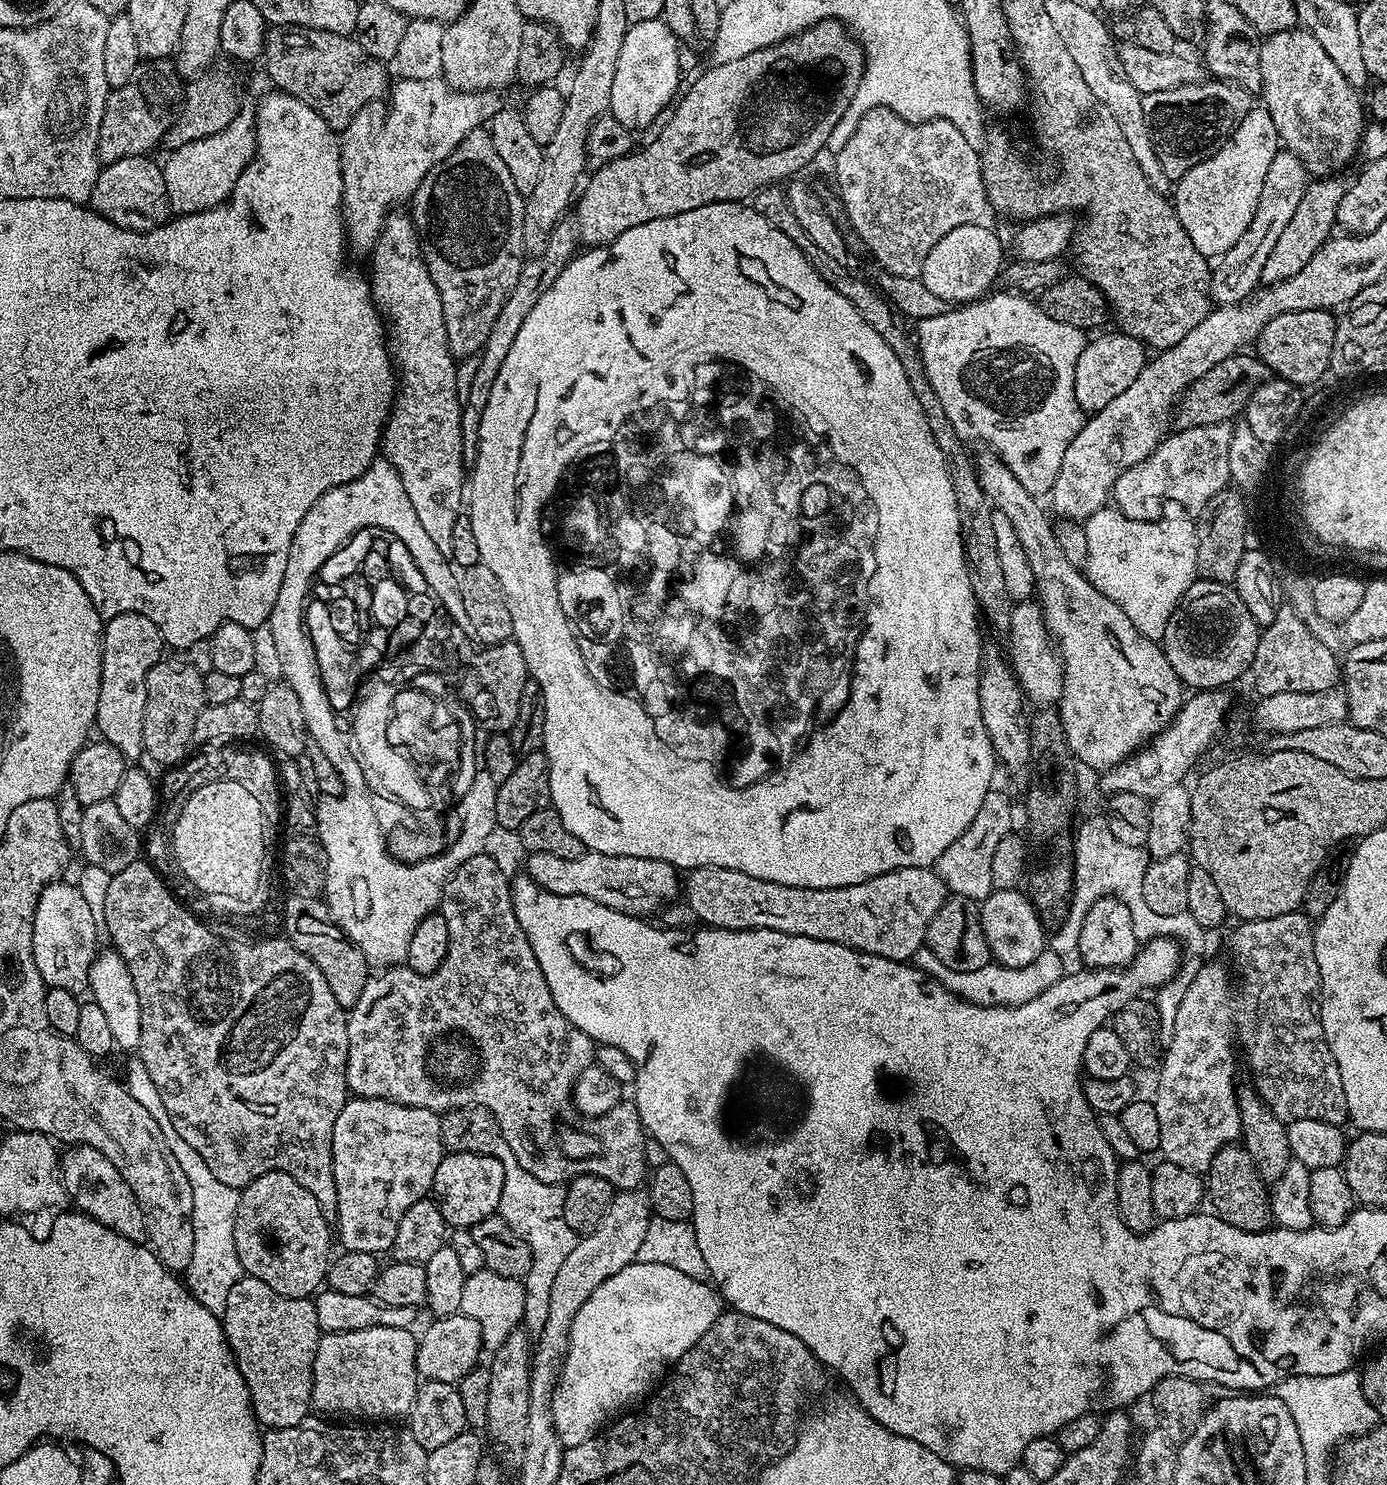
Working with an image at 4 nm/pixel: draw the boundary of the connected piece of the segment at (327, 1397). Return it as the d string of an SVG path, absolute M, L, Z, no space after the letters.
M371 1328L353 1332L330 1332L320 1337L318 1354L314 1358L312 1406L317 1413L332 1418L365 1416L368 1422L392 1422L395 1416L407 1417L418 1387L416 1371L417 1337L407 1328Z

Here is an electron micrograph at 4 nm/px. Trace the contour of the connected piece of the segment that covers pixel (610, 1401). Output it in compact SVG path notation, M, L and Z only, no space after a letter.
M634 1263L618 1270L614 1278L606 1278L606 1282L602 1282L602 1286L598 1286L586 1302L582 1302L582 1310L574 1314L568 1335L568 1353L564 1355L556 1386L552 1390L552 1421L565 1449L597 1435L605 1423L604 1416L619 1417L632 1406L627 1404L634 1403L639 1396L647 1397L661 1377L700 1341L702 1334L714 1326L721 1314L722 1300L717 1289L703 1279L682 1274L673 1266Z

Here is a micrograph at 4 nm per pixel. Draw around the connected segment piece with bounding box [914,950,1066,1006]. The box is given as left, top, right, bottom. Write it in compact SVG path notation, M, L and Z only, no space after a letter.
M921 950L916 953L914 963L921 972L927 972L931 979L946 986L954 994L958 994L964 1000L984 1006L1002 1006L1003 1004L1021 1004L1030 1002L1030 998L1038 998L1042 990L1054 986L1061 976L1065 975L1065 961L1058 953L1045 950L1030 962L1030 966L1018 966L1007 968L998 963L982 966L982 970L950 970L950 966L943 964L933 952Z

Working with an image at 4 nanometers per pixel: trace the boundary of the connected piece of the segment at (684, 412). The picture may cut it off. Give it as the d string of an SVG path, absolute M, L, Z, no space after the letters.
M717 202L717 203L715 203L715 204L707 204L707 205L706 205L706 206L698 206L698 210L686 210L686 211L685 211L685 212L683 212L683 213L682 213L682 214L674 214L674 215L673 215L673 216L671 216L671 217L670 217L670 218L654 218L654 222L642 222L642 226L633 226L633 228L631 228L631 229L630 229L630 230L626 230L626 234L618 234L618 238L614 238L614 242L610 242L610 243L609 243L609 244L602 244L602 245L599 245L599 246L592 246L592 247L589 247L589 248L588 248L588 249L587 249L587 250L584 250L584 251L581 251L581 252L580 252L580 253L579 253L579 254L577 254L577 255L575 255L575 256L573 256L573 257L572 257L572 260L571 260L571 262L569 262L569 263L568 263L568 264L567 264L567 265L566 265L566 267L565 267L565 268L564 268L564 269L562 269L562 271L561 271L561 272L560 272L560 273L559 273L559 274L558 274L558 278L554 278L554 282L553 282L553 283L552 283L552 284L551 284L551 285L550 285L550 287L549 287L549 288L547 288L547 289L546 289L546 291L545 291L545 292L544 292L544 293L543 293L543 294L542 294L542 298L538 298L538 302L534 302L534 310L530 310L530 314L526 314L526 322L522 322L522 326L521 326L521 327L520 327L520 329L518 329L518 334L517 334L517 335L516 335L516 337L514 337L514 346L510 346L510 354L506 354L506 362L502 362L502 370L498 370L498 378L494 378L494 386L490 386L490 402L486 402L486 410L485 410L485 411L484 411L484 413L483 413L483 414L482 414L482 422L481 422L481 423L480 423L480 429L479 429L479 430L478 430L478 438L479 438L479 439L480 439L480 441L479 441L479 442L478 442L478 446L477 446L477 447L476 447L476 459L475 459L475 461L474 461L474 463L473 463L473 464L472 464L472 465L471 465L471 468L470 468L470 483L469 483L469 484L468 484L468 485L467 485L467 488L466 488L466 514L467 514L467 515L468 515L468 516L469 516L469 518L470 518L470 519L472 519L472 525L473 525L473 526L474 526L474 538L475 538L475 540L476 540L476 541L477 541L477 542L478 542L478 554L479 554L479 555L480 555L480 563L482 563L482 564L485 564L485 565L486 565L486 566L490 566L490 570L491 570L491 572L493 572L493 573L494 573L494 575L495 575L495 576L496 576L496 577L497 577L497 578L498 578L498 582L502 582L502 590L503 590L503 591L504 591L504 593L505 593L505 594L506 594L506 598L507 598L507 599L508 599L508 605L509 605L509 606L510 606L510 618L511 618L511 619L512 619L512 640L513 640L513 641L514 641L514 642L515 642L515 644L516 644L516 645L518 645L518 647L519 647L519 648L520 648L520 649L521 649L521 650L522 650L522 658L526 658L526 666L527 666L527 667L528 667L528 675L529 675L529 677L531 677L531 679L534 679L534 680L536 680L536 681L537 681L537 682L538 682L538 686L542 686L542 694L543 694L543 695L544 695L544 709L545 709L545 710L546 710L546 718L545 718L545 719L544 719L544 743L543 743L543 745L542 745L542 751L544 751L544 752L545 752L545 753L546 753L546 755L548 755L548 765L549 765L549 766L550 766L550 794L551 794L551 795L552 795L552 803L551 803L551 807L553 807L553 808L555 808L555 810L556 810L556 813L558 813L558 815L560 815L560 817L561 817L561 818L562 818L562 822L566 822L566 830L570 830L570 834L574 834L574 838L578 838L578 839L579 839L579 840L580 840L580 841L581 841L581 842L582 842L582 843L584 843L584 846L585 846L585 849L588 849L588 850L591 850L591 851L593 851L593 852L601 852L601 853L602 853L602 854L618 854L618 855L619 855L619 856L633 856L633 857L634 857L634 858L650 858L650 859L651 859L651 860L661 860L661 861L662 861L662 862L670 862L670 863L671 863L671 864L673 864L673 865L674 865L674 867L675 867L675 868L676 868L676 869L678 869L678 870L691 870L691 869L694 869L694 868L729 868L729 869L730 869L730 870L738 870L738 871L739 871L739 872L741 872L741 873L742 873L742 874L750 874L750 878L762 878L762 879L763 879L763 880L765 880L765 881L766 881L766 882L778 882L778 883L779 883L779 884L781 884L781 885L782 885L782 886L798 886L798 887L799 887L799 888L841 888L841 887L842 887L842 886L854 886L854 885L855 885L855 884L857 884L857 883L858 883L858 882L866 882L866 881L867 881L867 880L869 880L869 879L870 879L870 878L874 878L874 877L875 877L875 876L877 876L877 875L878 875L878 874L886 874L886 873L887 873L887 872L893 872L893 871L894 871L894 870L898 870L898 869L899 869L899 868L927 868L927 867L929 867L929 866L932 866L932 865L935 865L935 862L936 862L936 860L937 860L937 859L938 859L938 858L939 858L939 857L940 857L940 855L941 855L941 854L942 854L942 850L946 850L946 846L950 846L950 842L954 842L954 838L958 838L958 834L962 834L962 830L966 830L966 826L970 826L970 822L974 822L974 814L978 814L978 806L982 806L982 798L986 798L986 794L987 794L987 793L988 793L988 792L989 792L989 791L990 791L990 789L991 789L991 788L992 788L992 787L993 787L993 784L992 784L992 775L994 775L994 774L995 774L995 772L996 772L996 768L997 768L997 772L998 772L998 761L997 761L997 759L996 759L996 755L995 755L995 754L994 754L994 750L993 750L993 749L992 749L992 747L991 747L991 746L990 746L990 738L989 738L989 737L988 737L988 735L987 735L987 734L986 734L986 726L982 726L982 714L981 714L981 713L980 713L980 703L979 703L979 702L978 702L978 682L979 682L979 681L980 681L980 654L981 654L981 651L982 651L982 639L981 639L981 640L980 640L980 624L981 624L981 628L982 628L982 620L981 620L981 617L980 617L980 616L979 616L979 615L978 615L978 609L977 609L977 606L976 606L976 599L975 599L975 598L974 598L974 590L973 590L973 589L972 589L972 587L971 587L971 586L970 586L970 578L969 578L969 577L968 577L968 567L967 567L967 566L966 566L966 562L965 562L965 561L964 561L964 543L963 543L963 542L962 542L962 534L961 534L961 533L960 533L960 523L959 523L959 522L958 522L958 510L957 510L957 509L956 509L956 503L955 503L955 502L954 502L954 486L953 486L953 485L952 485L952 483L951 483L951 482L950 482L950 474L949 474L949 473L948 473L948 464L947 464L947 462L946 462L946 461L944 461L944 455L943 455L943 454L942 454L942 450L938 450L938 442L934 442L934 434L933 434L933 433L932 433L932 431L931 431L931 430L930 430L930 426L929 426L929 425L928 425L928 419L927 419L927 418L926 418L926 414L925 414L925 413L924 413L924 411L923 411L923 410L922 410L922 406L921 406L921 405L920 405L920 403L919 403L919 402L918 402L918 398L914 398L914 390L913 390L913 389L912 389L912 387L911 387L911 386L910 386L910 382L909 382L909 381L908 381L908 379L907 379L907 378L906 378L906 370L905 370L905 369L904 369L904 367L903 367L903 366L902 366L902 362L898 362L898 354L894 354L894 350L890 350L890 346L886 346L886 342L885 342L885 341L884 341L884 339L882 339L882 337L880 337L880 335L879 335L879 334L878 334L878 330L874 330L874 326L870 326L870 325L869 325L869 324L868 324L868 323L867 323L867 322L866 322L866 321L865 321L865 320L864 320L864 319L863 319L863 318L862 318L862 314L858 314L858 310L857 310L857 309L856 309L856 307L854 307L854 306L853 306L853 304L852 304L852 303L850 303L850 302L849 302L849 301L848 301L848 300L847 300L847 298L846 298L846 297L845 297L845 296L843 296L843 295L842 295L842 294L841 294L841 293L840 293L840 292L839 292L839 291L838 291L838 289L837 289L837 288L836 288L836 287L834 287L834 286L833 286L833 285L831 285L831 284L828 284L828 283L827 283L827 282L826 282L826 281L825 281L825 280L824 280L824 279L823 279L823 278L822 278L822 277L820 277L820 276L819 276L819 275L818 275L818 273L817 273L817 272L816 272L816 268L815 268L815 266L813 266L813 264L811 264L811 262L810 262L810 261L808 261L808 260L807 260L807 258L806 258L806 257L804 257L804 252L803 252L803 251L802 251L802 250L801 250L801 249L800 249L800 248L799 248L799 247L798 247L798 246L794 246L794 242L790 242L790 238L786 238L786 234L782 234L782 230L778 230L778 229L777 229L777 228L775 228L775 227L774 227L774 226L770 226L770 222L766 222L766 218L762 218L762 214L758 214L758 213L757 213L757 212L756 212L756 211L754 211L754 209L753 209L753 208L752 208L752 207L750 207L750 206L749 206L749 205L748 205L748 204L747 204L747 203L744 203L744 202Z

